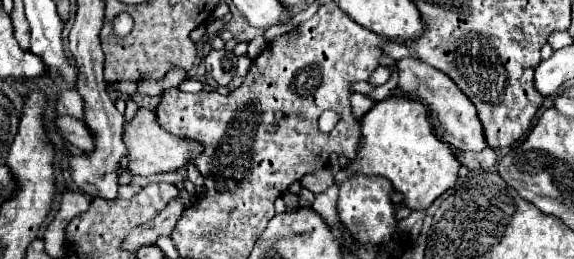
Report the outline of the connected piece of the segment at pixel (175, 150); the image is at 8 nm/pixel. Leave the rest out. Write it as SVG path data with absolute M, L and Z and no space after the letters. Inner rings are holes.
M138 108L136 116L126 126L124 140L126 140L126 148L128 148L128 158L130 158L128 166L130 166L132 174L140 174L140 176L154 176L154 174L162 174L162 172L180 170L204 152L204 146L200 142L190 140L190 138L180 138L180 136L166 132L160 126L158 116L148 108Z

